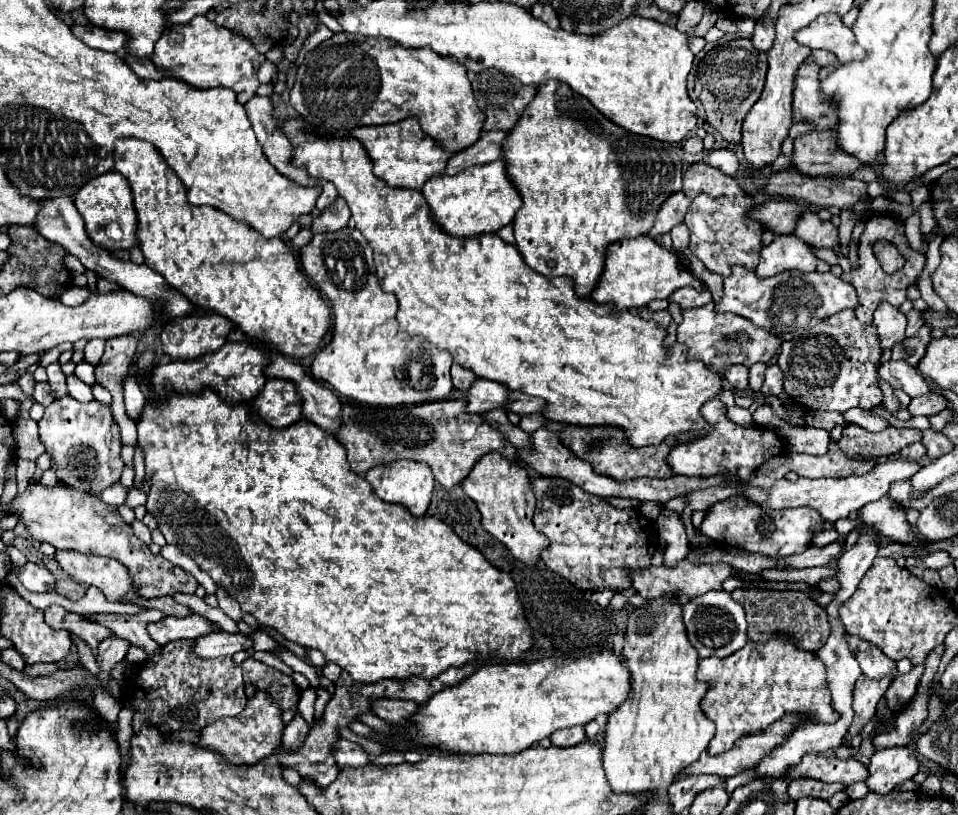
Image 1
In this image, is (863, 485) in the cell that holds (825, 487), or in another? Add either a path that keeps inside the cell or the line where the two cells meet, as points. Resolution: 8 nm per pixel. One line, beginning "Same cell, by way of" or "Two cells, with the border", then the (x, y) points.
Same cell, by way of (844, 494)

